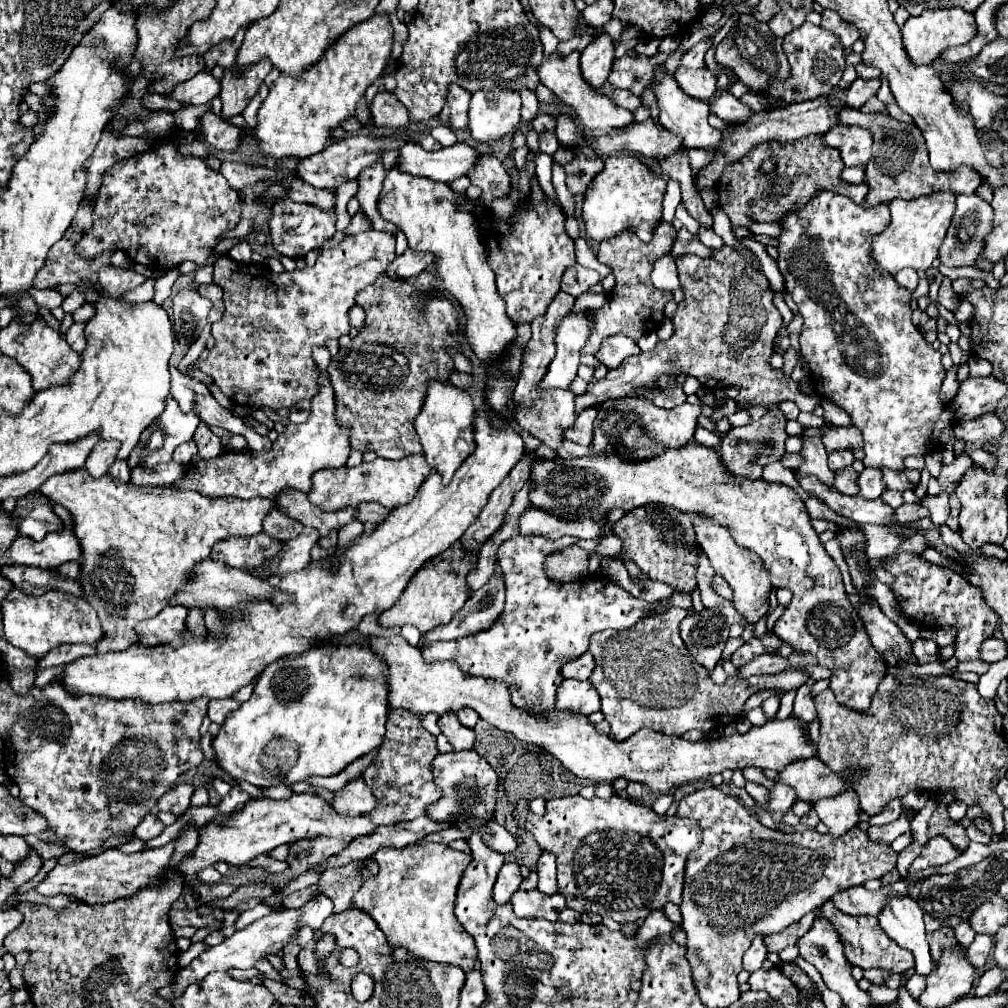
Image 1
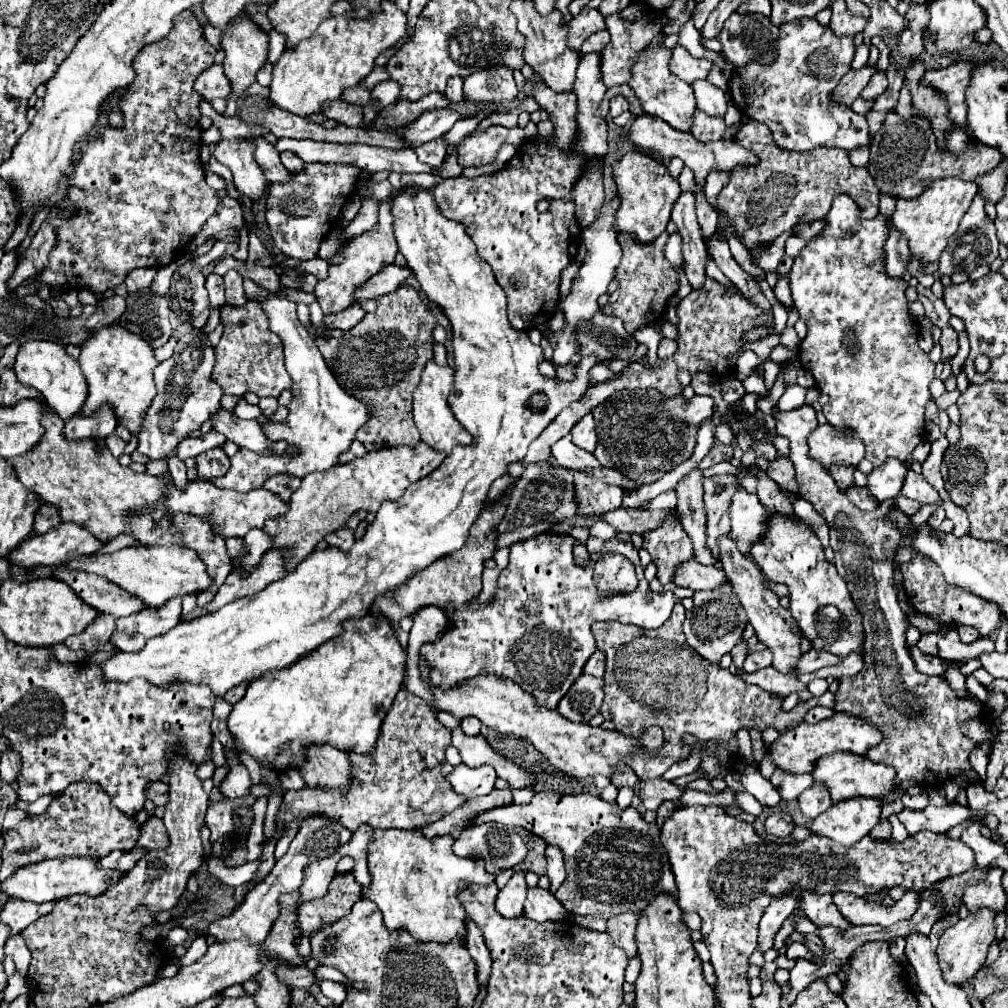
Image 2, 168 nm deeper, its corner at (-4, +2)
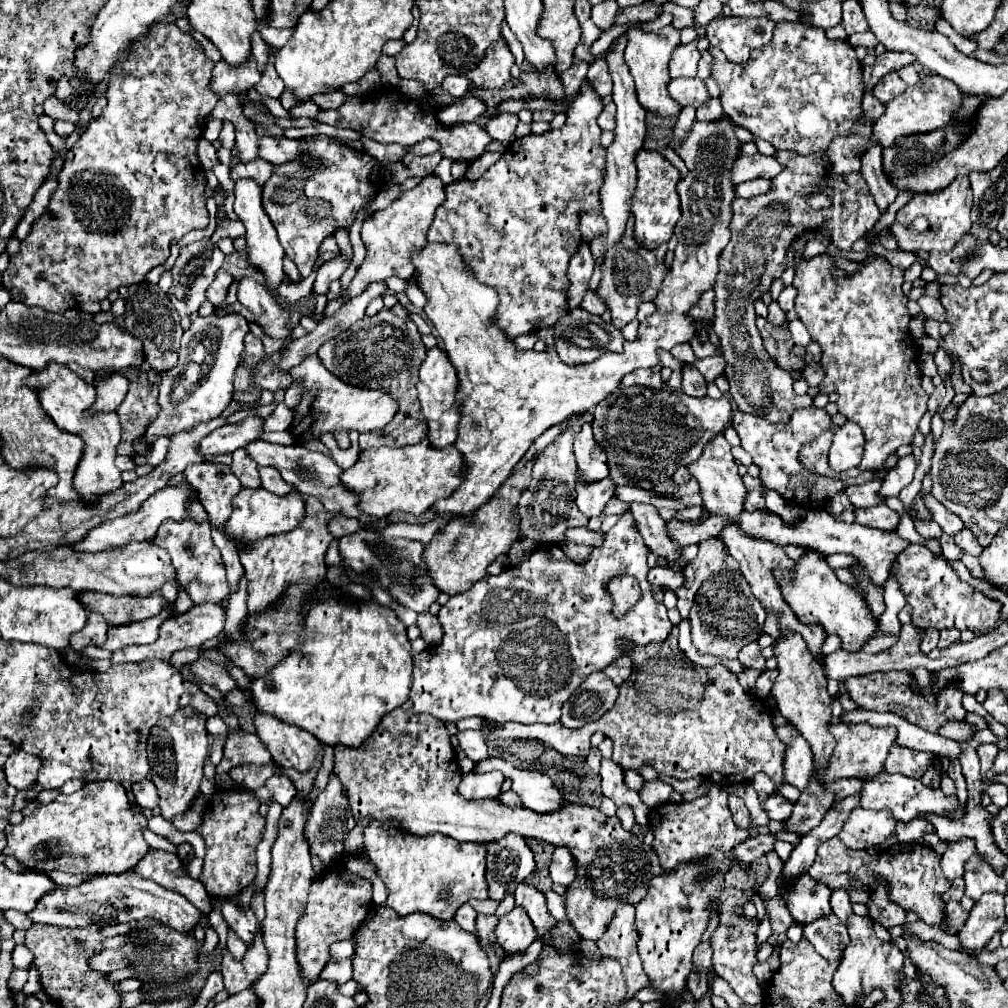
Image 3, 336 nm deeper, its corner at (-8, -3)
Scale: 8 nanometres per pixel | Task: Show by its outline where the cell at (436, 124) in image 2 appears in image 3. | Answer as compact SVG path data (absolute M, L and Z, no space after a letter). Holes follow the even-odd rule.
M460 98L456 104L438 110L436 118L438 118L438 122L442 122L442 126L456 126L456 124L472 122L484 110L486 110L486 106L478 98Z

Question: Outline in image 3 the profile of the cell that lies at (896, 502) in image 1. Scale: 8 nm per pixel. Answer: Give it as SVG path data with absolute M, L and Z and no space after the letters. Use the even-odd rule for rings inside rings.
M914 518L914 526L916 532L924 538L938 538L942 534L942 528L934 522L934 520L922 520L922 518Z

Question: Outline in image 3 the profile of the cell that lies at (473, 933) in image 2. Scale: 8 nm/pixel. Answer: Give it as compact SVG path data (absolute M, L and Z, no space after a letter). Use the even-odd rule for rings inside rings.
M470 904L462 906L462 908L456 912L454 920L458 922L458 926L460 926L460 928L464 928L466 932L470 932L470 934L478 936L478 930L476 930L476 910L474 910Z

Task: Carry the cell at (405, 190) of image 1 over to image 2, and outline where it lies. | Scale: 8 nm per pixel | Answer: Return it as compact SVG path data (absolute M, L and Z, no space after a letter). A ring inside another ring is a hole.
M406 189L394 193L392 203L394 231L400 253L406 257L408 267L414 271L422 293L428 297L430 303L442 309L452 325L454 385L448 397L448 405L456 421L466 431L470 431L472 443L466 447L454 447L452 453L442 461L442 465L428 477L410 485L402 499L386 501L380 507L376 521L368 527L366 535L356 541L350 551L344 553L334 547L324 551L316 549L292 573L266 585L266 589L262 589L260 593L228 603L216 613L208 613L192 621L182 621L168 633L146 641L140 651L116 653L112 659L102 663L106 681L128 683L134 677L144 677L158 685L166 685L170 681L192 681L200 685L210 685L212 693L216 697L222 697L228 689L240 685L242 681L258 679L266 671L282 669L284 665L292 665L306 653L312 653L314 649L318 649L318 645L342 633L342 621L352 617L364 617L364 613L370 611L376 595L386 595L390 589L398 589L398 585L402 585L416 571L434 563L438 557L458 551L464 545L472 523L482 511L492 481L502 477L510 463L524 459L528 445L556 419L562 409L566 409L572 401L584 397L586 389L592 385L590 369L596 363L606 363L596 357L582 357L582 361L574 367L572 381L542 377L538 371L538 365L544 359L542 347L534 345L528 339L526 331L516 331L510 327L506 317L506 293L496 283L490 265L482 263L482 259L478 257L464 225L442 217L438 213L438 207L434 205L434 197L430 191L420 191L418 195L412 195L412 191Z

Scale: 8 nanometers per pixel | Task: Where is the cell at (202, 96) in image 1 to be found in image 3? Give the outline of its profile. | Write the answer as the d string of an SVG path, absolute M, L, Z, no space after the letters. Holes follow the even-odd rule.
M220 60L212 70L210 90L220 98L224 98L226 94L244 94L250 88L254 88L258 82L260 82L260 72L254 60L238 68L230 68L226 66L226 62Z

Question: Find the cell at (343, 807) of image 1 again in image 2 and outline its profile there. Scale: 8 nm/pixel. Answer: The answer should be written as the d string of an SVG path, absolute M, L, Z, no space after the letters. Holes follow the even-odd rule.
M308 745L306 747L306 761L302 763L302 767L298 769L302 779L306 781L306 785L314 785L314 787L326 787L330 785L332 789L338 789L338 785L346 785L346 781L350 781L350 763L346 761L346 753L332 747L332 745Z

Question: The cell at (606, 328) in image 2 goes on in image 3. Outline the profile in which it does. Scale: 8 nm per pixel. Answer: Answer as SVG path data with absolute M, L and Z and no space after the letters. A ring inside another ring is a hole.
M568 310L568 314L554 324L554 330L556 330L556 352L562 362L572 366L592 362L604 352L622 352L622 346L626 342L622 332L612 322L604 322L600 316L586 314L586 310Z

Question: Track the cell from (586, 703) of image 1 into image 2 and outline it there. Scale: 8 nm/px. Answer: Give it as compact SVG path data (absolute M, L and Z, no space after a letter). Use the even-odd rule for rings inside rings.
M582 673L578 681L574 681L570 691L562 697L556 711L568 721L588 723L598 713L602 699L604 699L604 681L594 675Z

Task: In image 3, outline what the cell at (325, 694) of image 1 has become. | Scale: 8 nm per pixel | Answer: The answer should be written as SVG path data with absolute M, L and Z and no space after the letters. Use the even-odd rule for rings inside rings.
M348 596L346 600L342 598L332 598L320 604L314 604L308 610L306 616L306 630L302 632L304 640L302 646L298 650L292 650L288 658L284 658L274 670L270 670L264 678L258 678L252 682L252 696L254 696L254 704L256 710L262 714L272 714L278 720L298 726L298 728L306 728L310 734L318 736L318 740L322 744L328 746L336 746L336 744L344 744L344 746L360 746L362 742L366 742L366 738L370 738L370 734L374 734L374 726L378 726L378 722L384 718L384 714L388 714L390 710L394 710L396 706L402 706L402 702L408 700L408 692L410 692L410 678L412 678L412 654L410 654L410 640L406 636L406 626L398 620L396 612L392 608L380 606L374 600L358 600Z

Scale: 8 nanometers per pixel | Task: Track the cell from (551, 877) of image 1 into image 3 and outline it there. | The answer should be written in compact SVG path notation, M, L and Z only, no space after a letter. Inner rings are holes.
M556 848L552 854L552 864L550 864L550 878L556 884L568 886L576 878L576 866L570 850Z

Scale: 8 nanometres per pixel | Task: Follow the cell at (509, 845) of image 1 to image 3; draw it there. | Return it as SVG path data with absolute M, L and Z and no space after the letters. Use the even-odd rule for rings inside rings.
M506 834L506 838L484 842L484 846L488 852L490 898L502 900L534 872L534 856L526 840L518 834Z

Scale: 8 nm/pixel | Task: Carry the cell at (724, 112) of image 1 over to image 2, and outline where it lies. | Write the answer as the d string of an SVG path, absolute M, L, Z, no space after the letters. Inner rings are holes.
M694 81L692 85L694 91L694 99L696 99L696 107L708 115L718 115L724 117L726 113L726 99L724 99L724 91L720 91L716 85L712 85L710 81Z

